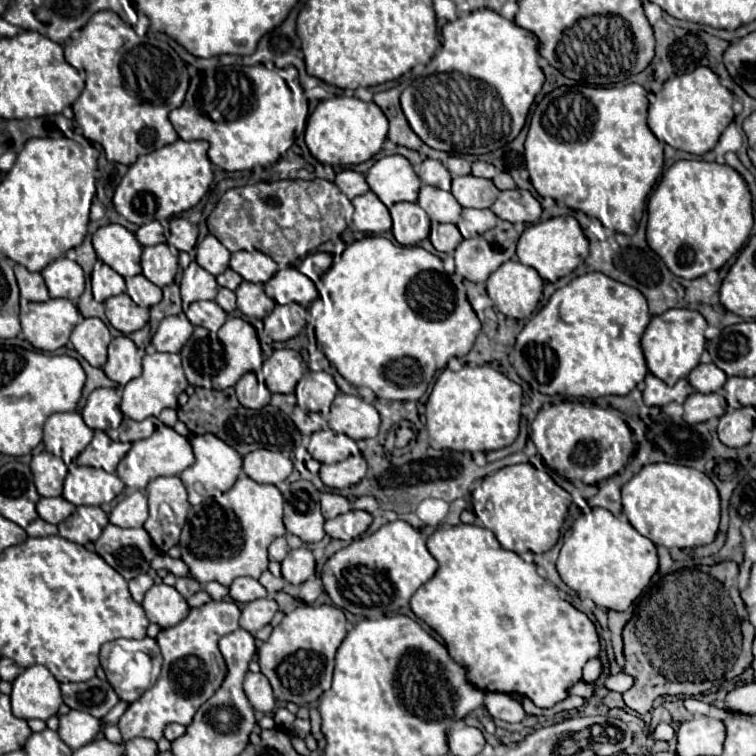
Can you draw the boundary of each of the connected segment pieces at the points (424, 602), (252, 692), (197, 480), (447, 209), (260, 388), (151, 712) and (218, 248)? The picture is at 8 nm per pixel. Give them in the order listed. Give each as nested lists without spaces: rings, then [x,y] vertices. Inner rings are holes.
[[[458,524],[438,528],[426,542],[428,552],[438,562],[438,572],[410,600],[412,612],[438,632],[450,656],[468,668],[468,678],[484,692],[504,692],[528,696],[540,708],[552,708],[568,694],[566,688],[582,680],[582,668],[600,652],[600,638],[592,620],[562,600],[552,584],[538,572],[536,564],[524,562],[516,552],[502,550],[488,528]]]
[[[248,672],[246,674],[244,692],[246,692],[250,704],[254,706],[254,710],[260,710],[264,714],[274,710],[276,700],[274,700],[274,694],[272,694],[272,686],[270,686],[268,678],[262,672],[258,672],[258,674]]]
[[[192,434],[188,440],[190,440],[192,448],[194,448],[196,462],[180,474],[180,480],[184,482],[184,486],[188,490],[190,504],[200,504],[202,494],[208,494],[208,490],[220,490],[220,492],[230,490],[232,484],[236,482],[238,474],[242,472],[240,454],[234,448],[230,448],[228,444],[224,444],[220,438],[216,438],[214,434],[202,434],[202,436]]]
[[[432,186],[420,188],[418,206],[430,216],[430,220],[436,220],[436,222],[458,224],[462,216],[462,208],[460,204],[456,204],[456,198],[450,192],[444,192]]]
[[[252,372],[244,374],[234,388],[240,404],[246,408],[263,408],[270,403],[271,392],[265,384],[258,382],[256,374]]]
[[[210,600],[198,608],[192,608],[190,614],[176,626],[160,630],[156,642],[162,652],[162,672],[156,684],[144,692],[136,702],[132,702],[126,712],[120,716],[118,728],[122,732],[124,742],[132,738],[152,738],[160,740],[162,732],[168,724],[178,722],[188,726],[196,710],[220,688],[224,676],[228,672],[224,658],[218,650],[218,640],[234,630],[238,630],[240,608],[232,600]]]
[[[208,234],[198,246],[196,246],[196,262],[208,270],[210,274],[218,276],[228,268],[230,252],[220,244],[220,240],[212,234]]]

